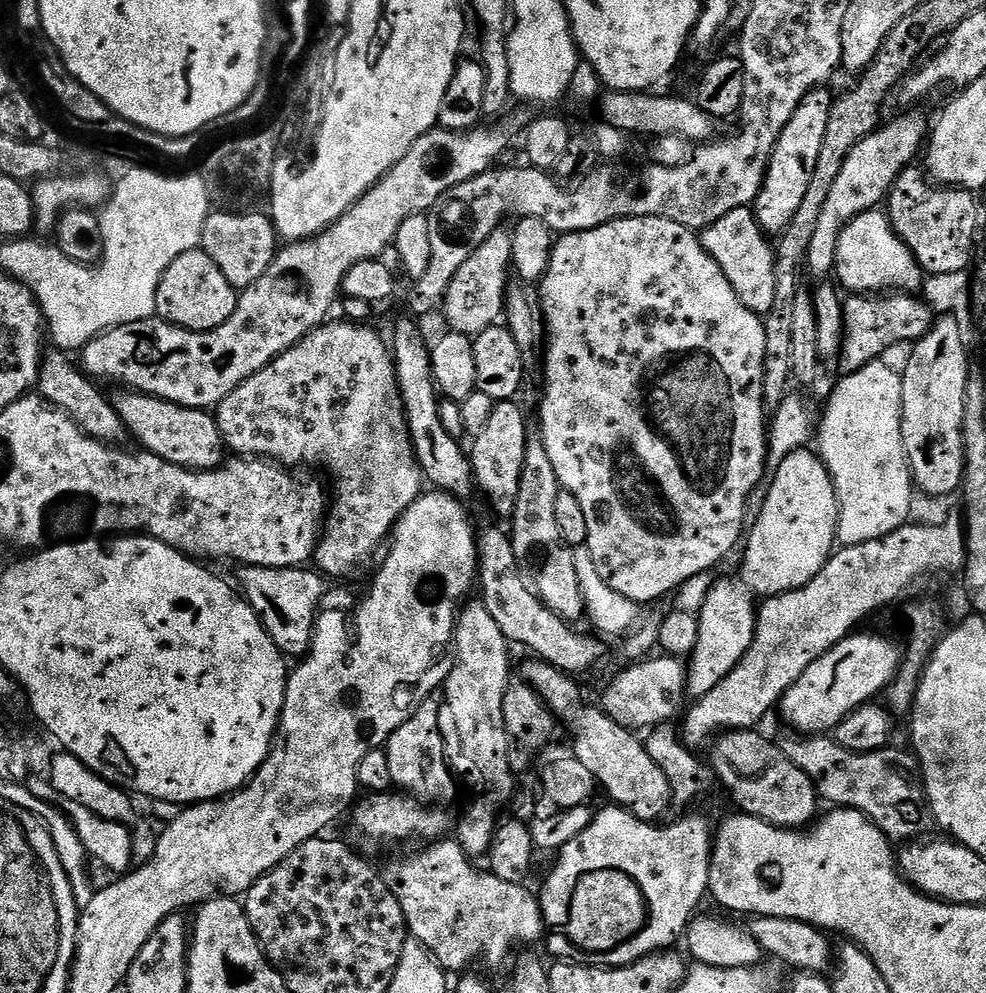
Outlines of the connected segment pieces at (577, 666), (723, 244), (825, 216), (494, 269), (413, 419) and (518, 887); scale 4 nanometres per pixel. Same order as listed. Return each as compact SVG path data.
M488 528L485 532L481 531L478 536L478 592L482 595L482 601L486 610L490 612L491 618L498 624L499 630L505 636L508 642L513 645L521 644L524 648L529 648L533 657L539 658L545 664L553 664L561 672L569 674L577 674L576 672L584 672L587 668L592 668L604 656L604 648L595 640L597 637L583 636L580 632L575 632L576 628L571 623L564 620L560 616L556 616L540 600L540 597L530 587L528 580L522 575L520 569L516 565L514 550L512 549L512 541L507 531L499 532L496 528Z
M751 207L730 210L726 218L718 218L714 226L703 229L699 238L705 250L718 262L722 274L726 274L730 286L734 286L734 294L738 294L740 301L757 314L770 311L776 293L776 256L773 245L772 248L768 245L769 237L756 220L755 211Z
M908 110L908 113L892 122L887 121L881 125L847 155L842 171L822 206L810 250L807 251L807 271L812 271L817 278L833 275L837 258L837 238L845 225L861 214L877 209L887 199L901 173L915 161L913 159L919 150L921 153L930 130L930 122L928 124L922 113L912 111L916 110Z
M501 226L458 266L458 274L450 282L442 301L442 313L447 326L453 332L475 338L482 330L493 327L505 315L505 297L510 288L512 266L512 233Z
M412 318L400 320L396 333L390 336L390 351L396 361L396 381L400 384L400 400L404 403L404 417L408 419L408 432L412 436L412 447L416 450L416 461L433 489L450 492L457 498L465 498L474 492L472 461L460 449L461 441L446 434L440 417L440 400L436 384L432 380L432 353L429 341L424 341L424 332Z
M445 838L429 843L427 846L421 848L424 849L422 849L421 852L414 853L413 856L404 856L401 860L394 861L393 864L389 866L388 872L386 868L386 879L390 886L390 890L394 894L394 898L398 898L398 906L402 906L404 923L408 925L411 939L418 941L427 952L431 952L434 959L439 962L441 968L452 974L455 974L455 972L460 974L465 970L471 969L468 967L470 967L479 956L481 956L490 967L500 968L507 962L508 955L511 954L512 947L514 947L515 944L532 944L540 935L540 939L545 935L544 915L540 909L540 901L537 893L535 891L531 892L531 890L528 889L528 886L525 886L524 884L515 884L514 882L502 882L502 878L492 875L491 871L488 870L479 872L479 870L472 865L475 863L473 863L469 855L464 852L463 846L461 846L456 838Z

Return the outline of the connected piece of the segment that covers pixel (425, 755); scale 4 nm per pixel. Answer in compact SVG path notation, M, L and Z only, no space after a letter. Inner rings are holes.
M433 694L427 696L418 706L418 710L414 710L414 714L410 718L406 718L406 722L402 722L402 726L398 726L398 730L394 730L394 734L386 745L386 751L390 758L390 778L393 785L401 793L407 794L414 800L421 802L436 802L443 792L448 792L454 787L454 779L448 770L446 758L443 752L443 736L439 732L439 710L441 697Z

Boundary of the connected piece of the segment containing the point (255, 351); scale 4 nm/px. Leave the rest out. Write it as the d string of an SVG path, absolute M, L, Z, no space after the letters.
M439 126L433 128L432 131L425 134L422 138L418 138L418 142L414 142L414 146L410 146L410 150L406 150L402 162L398 162L393 166L354 207L350 210L346 210L346 214L342 214L342 218L338 218L336 224L330 225L325 232L320 233L319 236L312 236L309 240L294 240L285 243L283 247L277 251L269 269L266 270L253 285L239 293L234 314L230 314L230 318L226 318L226 322L222 322L222 326L218 326L214 330L206 330L205 332L192 332L189 328L180 328L176 324L168 323L166 320L153 318L143 320L142 322L130 322L126 326L111 328L108 332L103 332L102 335L94 337L82 350L82 357L84 356L84 364L82 360L83 371L87 373L89 377L95 378L97 381L113 380L114 383L120 384L116 386L123 386L125 389L134 392L145 392L147 396L157 396L163 400L181 404L184 408L215 409L222 402L222 398L226 398L226 394L230 394L230 390L238 390L238 386L242 386L242 382L246 382L246 378L258 374L258 370L262 370L262 366L274 362L274 358L278 358L286 350L290 350L298 342L302 342L302 338L306 338L306 334L310 334L314 329L319 328L321 324L325 323L325 321L331 317L328 315L331 314L332 307L335 309L338 301L341 299L346 274L350 274L350 270L354 266L358 266L358 262L381 259L381 257L385 255L383 252L386 251L387 248L389 251L389 249L395 245L399 227L402 226L408 218L412 215L427 213L428 209L434 206L434 202L438 202L438 198L442 194L446 194L446 190L450 190L470 178L481 176L482 173L489 171L489 169L497 163L499 155L502 154L504 148L509 147L509 144L510 140L504 137L504 132L500 128L481 126L479 128L471 128L469 132L447 132L445 128Z

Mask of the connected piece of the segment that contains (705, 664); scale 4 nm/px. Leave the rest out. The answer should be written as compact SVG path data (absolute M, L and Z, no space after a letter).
M801 450L790 454L782 466L778 466L776 472L771 473L772 485L770 494L762 506L762 514L751 525L746 536L744 548L744 565L740 568L740 580L717 579L708 591L708 597L700 607L698 622L698 638L687 661L688 669L688 691L687 695L699 698L710 694L730 670L736 668L736 663L750 650L750 642L756 633L756 613L758 611L758 599L769 596L781 596L795 588L806 586L818 570L828 561L828 557L834 551L836 539L836 523L838 522L838 498L834 490L832 476L819 455L812 450Z

